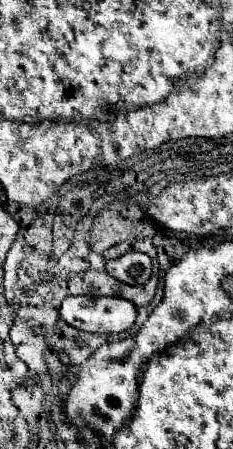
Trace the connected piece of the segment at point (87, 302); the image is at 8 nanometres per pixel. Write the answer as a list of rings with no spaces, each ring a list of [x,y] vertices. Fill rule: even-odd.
[[[66,297],[60,305],[62,319],[90,333],[122,333],[136,321],[136,305],[122,297]]]

